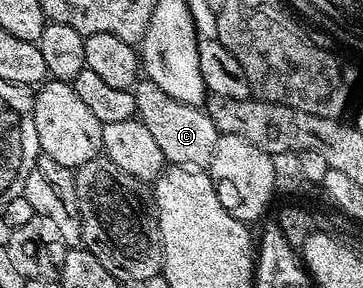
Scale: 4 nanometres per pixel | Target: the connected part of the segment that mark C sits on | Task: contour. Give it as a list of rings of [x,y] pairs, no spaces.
[[[148,79],[138,80],[132,91],[137,108],[136,120],[141,121],[147,131],[151,131],[151,136],[155,143],[159,143],[159,151],[163,151],[169,165],[184,165],[198,171],[209,166],[219,134],[204,108],[179,103],[179,99],[167,95],[159,83]]]

